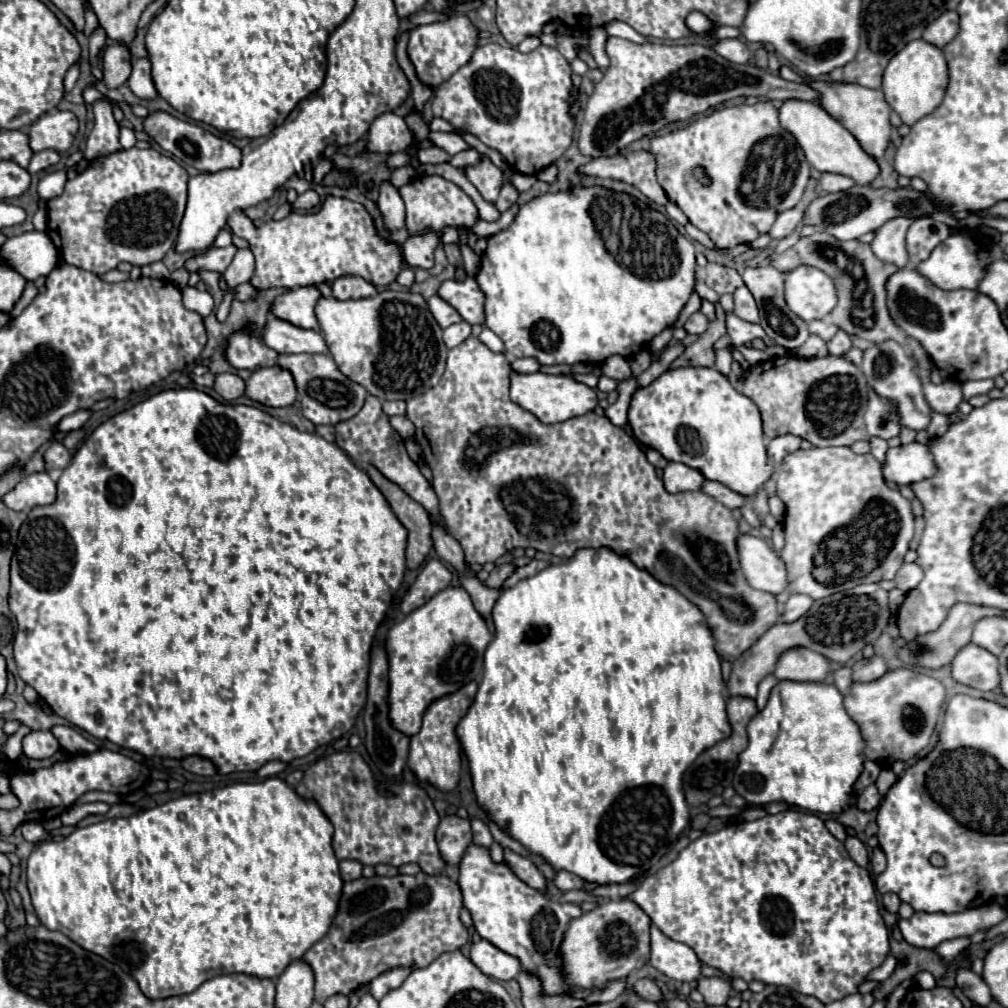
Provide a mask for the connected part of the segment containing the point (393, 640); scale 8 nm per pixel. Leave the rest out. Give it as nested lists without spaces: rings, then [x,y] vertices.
[[[447,587],[439,591],[439,595],[431,597],[423,607],[395,623],[387,633],[387,653],[391,659],[391,719],[395,719],[395,727],[399,727],[399,731],[405,735],[415,735],[421,727],[423,711],[431,701],[457,691],[469,681],[479,681],[483,671],[483,651],[491,639],[493,633],[489,631],[485,619],[473,607],[467,591],[461,587]]]

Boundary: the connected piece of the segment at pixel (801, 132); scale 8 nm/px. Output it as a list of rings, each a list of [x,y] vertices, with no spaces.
[[[789,99],[779,109],[779,121],[797,139],[797,143],[805,151],[807,161],[817,171],[839,173],[839,175],[851,177],[857,185],[871,185],[877,179],[877,175],[881,171],[877,161],[871,155],[867,155],[863,151],[863,147],[859,145],[859,141],[839,121],[835,121],[831,115],[827,115],[827,111],[823,111],[821,105]]]

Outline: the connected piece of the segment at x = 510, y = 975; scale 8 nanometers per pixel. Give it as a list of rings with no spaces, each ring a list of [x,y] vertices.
[[[485,939],[471,945],[469,959],[473,961],[475,967],[479,967],[481,973],[497,981],[511,981],[521,971],[519,961],[515,957],[499,951],[495,945],[491,945]]]

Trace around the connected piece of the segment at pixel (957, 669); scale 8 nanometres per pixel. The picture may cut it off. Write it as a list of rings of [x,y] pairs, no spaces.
[[[969,643],[955,655],[951,663],[951,677],[979,691],[993,691],[999,687],[997,657],[983,647]]]

